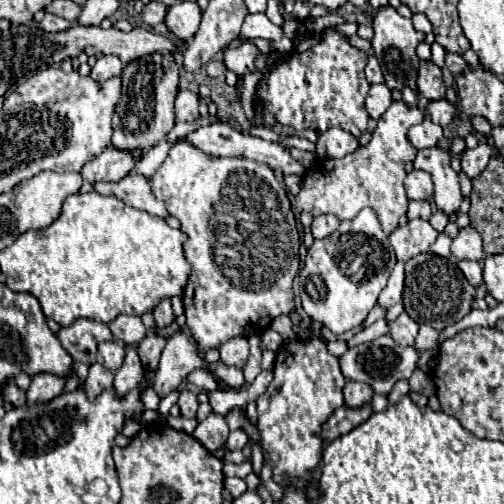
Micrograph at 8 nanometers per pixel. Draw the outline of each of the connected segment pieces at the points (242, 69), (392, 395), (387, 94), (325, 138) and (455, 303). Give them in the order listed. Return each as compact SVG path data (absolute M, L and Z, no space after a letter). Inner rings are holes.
M248 41L237 48L228 48L224 51L226 68L237 75L254 72L254 57L256 57L256 53L258 53L258 49L254 45L250 45Z
M398 381L396 385L394 385L394 389L388 393L388 401L394 405L394 403L398 403L404 395L408 395L408 381Z
M372 85L366 97L366 111L372 119L380 119L380 115L392 105L392 91L382 85Z
M328 129L316 143L318 159L342 159L358 149L358 139L342 129Z
M420 253L406 261L406 283L404 283L404 307L418 323L444 329L454 325L464 315L468 315L476 289L464 279L462 271L452 259L440 259L432 253Z

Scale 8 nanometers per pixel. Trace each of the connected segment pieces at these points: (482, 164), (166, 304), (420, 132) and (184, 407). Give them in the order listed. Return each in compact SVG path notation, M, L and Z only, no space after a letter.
M480 141L478 147L466 149L466 151L462 153L462 171L464 171L470 179L474 179L476 175L480 175L480 173L486 169L490 157L494 157L494 155L500 155L498 149L496 149L494 145L490 145L488 141Z
M162 299L156 309L154 309L154 321L158 327L170 325L172 323L172 307L170 307L170 299Z
M424 119L422 123L410 127L408 139L416 149L426 149L426 147L436 147L438 141L442 139L442 127L432 123L430 119Z
M182 389L182 391L180 391L180 397L178 397L178 405L180 405L182 417L196 417L198 399L196 399L196 393L194 393L194 391Z

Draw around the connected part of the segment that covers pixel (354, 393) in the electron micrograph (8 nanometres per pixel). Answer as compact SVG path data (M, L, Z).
M348 381L348 387L344 387L344 399L346 399L348 407L360 407L364 403L370 403L372 395L374 395L374 391L366 383Z

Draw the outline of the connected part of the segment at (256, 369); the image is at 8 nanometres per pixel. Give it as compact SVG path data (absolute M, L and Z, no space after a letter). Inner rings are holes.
M250 335L248 337L248 343L250 343L250 355L248 355L248 361L246 361L246 365L244 365L242 371L244 371L246 383L250 385L258 377L258 373L262 371L260 369L260 361L262 361L264 349L260 347L260 335Z

